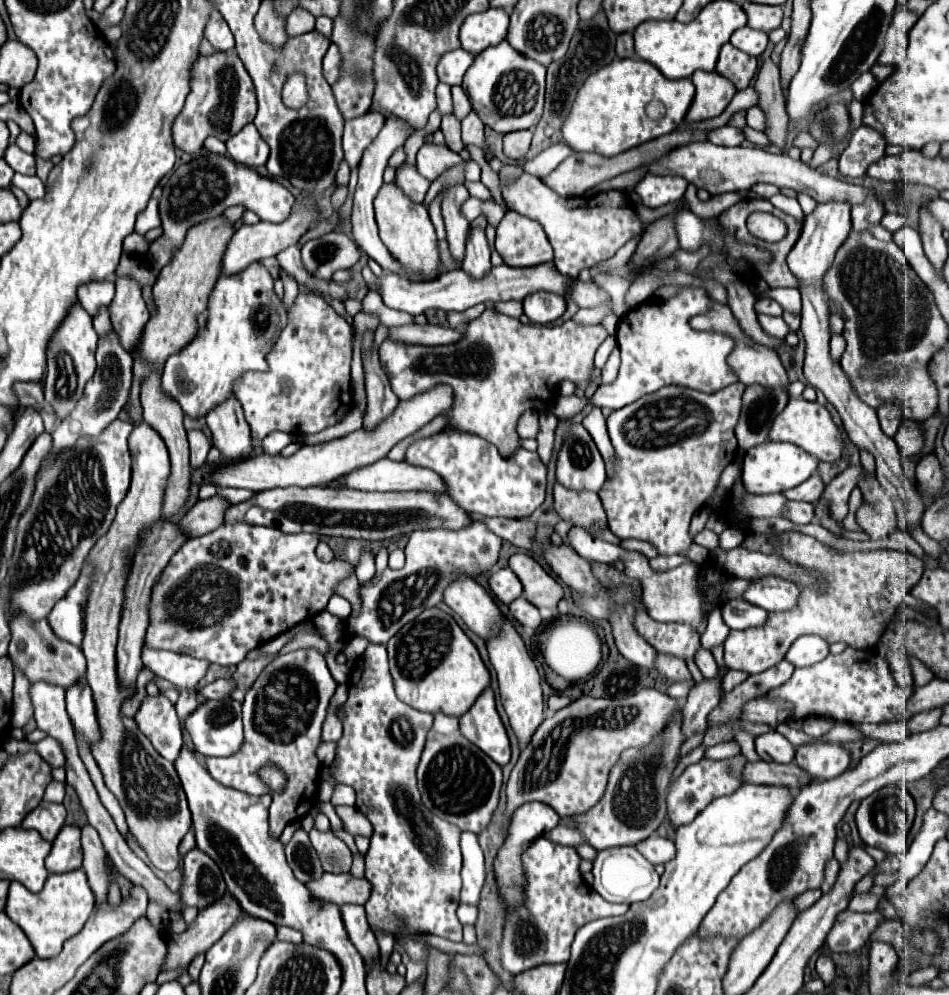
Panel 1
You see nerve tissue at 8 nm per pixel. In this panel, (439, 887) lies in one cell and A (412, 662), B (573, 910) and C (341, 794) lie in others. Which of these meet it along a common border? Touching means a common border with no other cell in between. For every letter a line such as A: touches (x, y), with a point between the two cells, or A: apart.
A: touches (395, 688)
B: apart
C: touches (352, 788)

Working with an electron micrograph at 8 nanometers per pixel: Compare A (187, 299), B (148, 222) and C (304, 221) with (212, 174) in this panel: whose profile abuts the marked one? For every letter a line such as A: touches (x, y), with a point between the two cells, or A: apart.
A: touches (184, 238)
B: touches (158, 213)
C: touches (284, 219)

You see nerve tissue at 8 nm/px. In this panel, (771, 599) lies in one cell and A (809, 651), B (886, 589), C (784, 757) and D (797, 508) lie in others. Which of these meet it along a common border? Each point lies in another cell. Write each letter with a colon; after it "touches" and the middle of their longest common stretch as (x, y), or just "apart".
A: apart
B: touches (790, 609)
C: apart
D: apart

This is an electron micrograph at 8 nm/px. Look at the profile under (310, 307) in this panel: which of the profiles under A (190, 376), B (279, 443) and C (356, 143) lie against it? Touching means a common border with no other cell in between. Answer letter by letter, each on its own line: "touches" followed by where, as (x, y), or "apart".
A: touches (266, 357)
B: touches (276, 431)
C: apart

